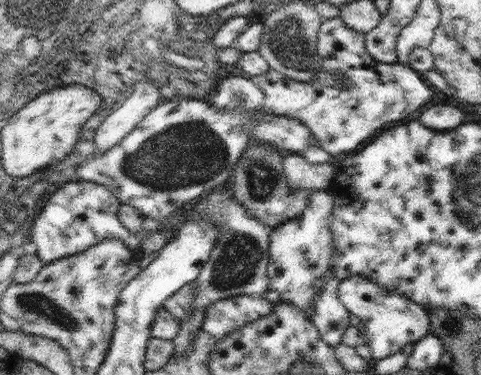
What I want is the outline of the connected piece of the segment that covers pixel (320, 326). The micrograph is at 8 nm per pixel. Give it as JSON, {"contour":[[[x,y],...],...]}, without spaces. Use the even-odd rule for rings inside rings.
{"contour":[[[314,190],[301,215],[284,221],[269,234],[267,275],[269,290],[276,290],[281,300],[306,313],[324,342],[335,348],[342,343],[342,335],[350,327],[351,313],[339,299],[340,280],[331,269],[332,253],[335,253],[330,230],[333,200],[332,191]],[[318,278],[326,279],[326,285],[320,289],[312,285]]]}

